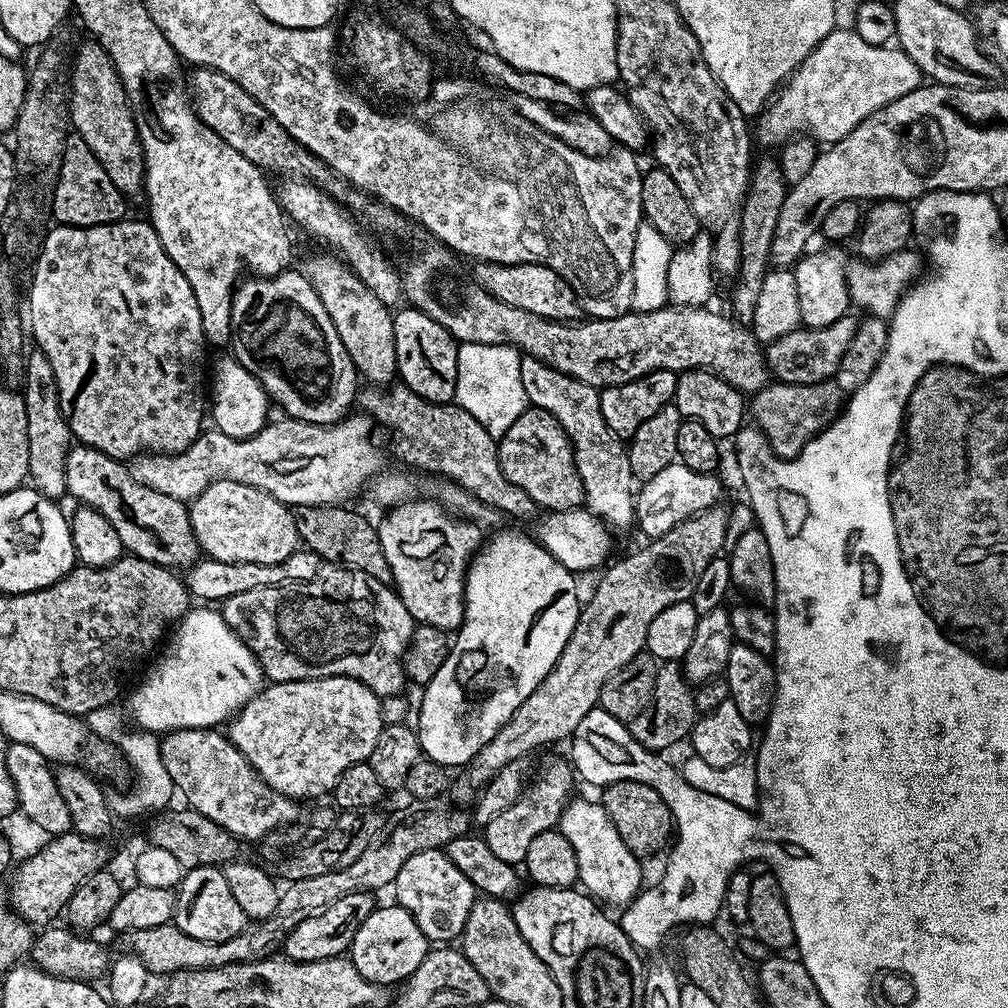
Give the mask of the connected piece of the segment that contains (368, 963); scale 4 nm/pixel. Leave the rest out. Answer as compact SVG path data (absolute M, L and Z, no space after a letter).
M399 906L393 908L373 907L370 918L358 926L358 934L354 934L354 942L350 949L353 966L370 982L381 986L399 985L418 970L418 966L428 957L430 941L424 937L418 922Z

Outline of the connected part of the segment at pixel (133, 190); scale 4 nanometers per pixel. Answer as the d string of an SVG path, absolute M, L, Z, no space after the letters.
M87 42L76 52L76 60L71 61L70 64L70 91L68 93L68 114L70 117L71 127L74 129L75 135L82 138L82 142L86 142L86 146L90 146L90 150L94 150L94 158L98 158L98 162L102 162L102 170L106 170L106 174L110 174L110 182L114 182L114 186L119 192L126 198L132 198L132 196L140 196L144 190L144 147L140 144L140 135L136 129L136 120L132 116L132 108L128 104L126 98L126 90L122 86L120 76L116 72L116 68L110 62L110 58L106 54L106 50L95 42Z

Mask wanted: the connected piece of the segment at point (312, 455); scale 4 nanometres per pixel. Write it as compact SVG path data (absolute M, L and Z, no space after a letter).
M356 415L345 416L339 424L311 424L291 418L274 421L245 440L230 438L215 430L204 430L189 448L181 452L135 457L130 471L142 486L150 486L150 490L158 490L158 494L170 494L170 498L185 502L195 500L214 481L229 480L266 490L266 494L289 506L340 504L351 501L348 499L364 483L367 485L386 468L383 450L372 441L372 417Z

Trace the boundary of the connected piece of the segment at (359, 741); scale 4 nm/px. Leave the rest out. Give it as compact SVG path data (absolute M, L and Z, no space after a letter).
M327 676L321 680L291 680L290 682L282 682L281 684L272 682L261 688L257 696L250 698L250 702L243 704L240 711L227 721L226 735L231 740L232 745L250 762L250 766L254 771L271 788L278 790L278 794L290 796L297 802L303 801L303 796L327 797L331 793L332 787L338 782L338 778L342 778L342 774L346 770L350 770L350 766L365 763L370 758L370 754L374 750L374 745L378 743L378 734L382 734L385 726L382 720L382 706L380 702L381 697L376 696L374 690L370 690L366 685L354 678L346 678L345 676Z

